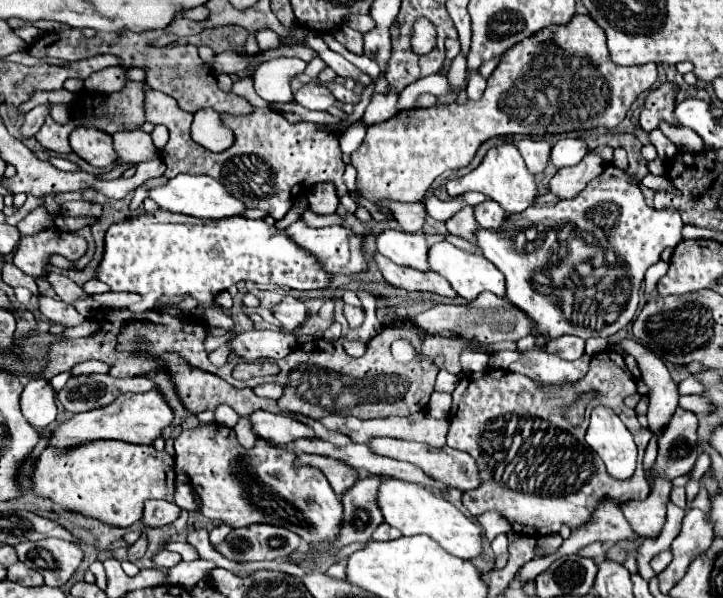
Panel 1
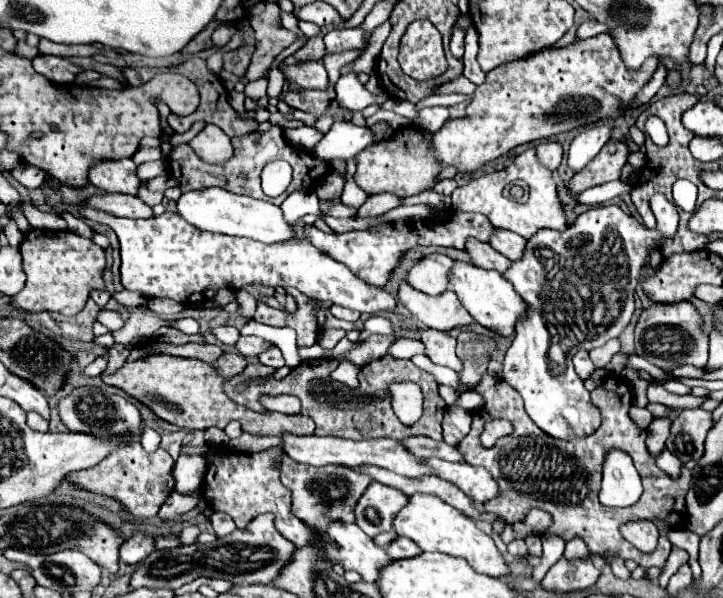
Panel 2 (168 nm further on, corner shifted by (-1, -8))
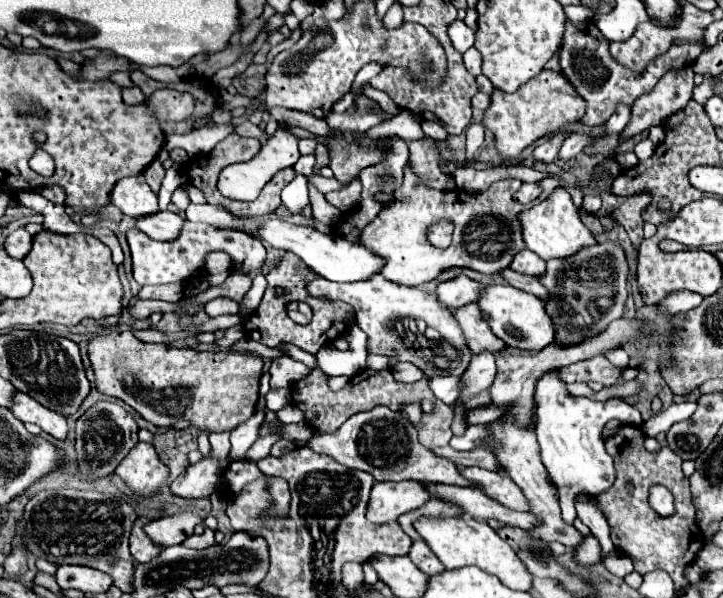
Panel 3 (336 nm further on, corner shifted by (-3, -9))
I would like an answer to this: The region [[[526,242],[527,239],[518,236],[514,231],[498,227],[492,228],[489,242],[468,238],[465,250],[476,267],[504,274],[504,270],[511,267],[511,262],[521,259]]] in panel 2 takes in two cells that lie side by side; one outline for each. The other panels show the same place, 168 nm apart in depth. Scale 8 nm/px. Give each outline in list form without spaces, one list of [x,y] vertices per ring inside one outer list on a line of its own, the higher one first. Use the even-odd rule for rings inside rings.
[[[492,228],[492,233],[489,237],[489,245],[499,254],[505,255],[511,262],[521,259],[525,252],[527,239],[518,236],[514,231],[506,229]]]
[[[471,237],[465,242],[465,250],[470,255],[473,265],[481,269],[504,274],[504,270],[511,267],[511,260],[505,255],[499,254],[499,251],[495,251],[489,242],[482,242]]]

